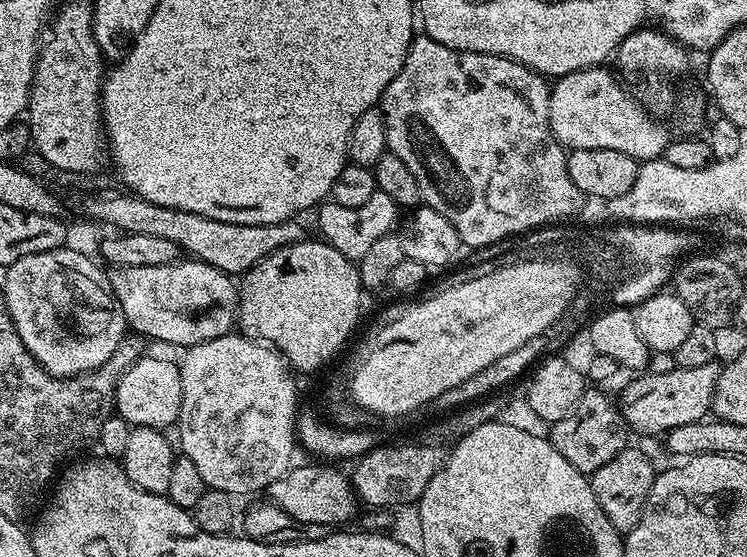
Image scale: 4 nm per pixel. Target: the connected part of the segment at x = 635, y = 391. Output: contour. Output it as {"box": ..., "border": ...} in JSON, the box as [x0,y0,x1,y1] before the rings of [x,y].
{"box":[618,362,721,436],"border":[[[713,362],[706,366],[694,366],[693,368],[678,368],[670,370],[670,374],[640,374],[624,388],[624,393],[618,396],[620,412],[624,416],[624,422],[633,433],[641,432],[644,436],[656,436],[666,434],[678,426],[686,426],[690,422],[698,422],[705,419],[712,412],[712,399],[716,393],[716,383],[720,377],[721,365]]]}

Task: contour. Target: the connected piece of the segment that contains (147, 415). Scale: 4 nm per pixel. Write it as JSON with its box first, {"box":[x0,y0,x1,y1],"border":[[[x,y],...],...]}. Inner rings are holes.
{"box":[115,355,182,430],"border":[[[145,355],[120,375],[116,384],[115,415],[126,418],[126,422],[137,428],[159,428],[168,430],[180,418],[182,402],[182,378],[180,365],[168,360],[159,360],[156,356]]]}

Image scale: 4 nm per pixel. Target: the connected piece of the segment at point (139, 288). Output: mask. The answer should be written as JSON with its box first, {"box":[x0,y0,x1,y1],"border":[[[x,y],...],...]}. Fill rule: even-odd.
{"box":[107,258,238,344],"border":[[[181,258],[166,266],[126,266],[107,269],[108,281],[122,306],[125,325],[152,340],[161,340],[164,344],[201,344],[210,342],[210,338],[227,336],[233,331],[238,320],[238,284],[228,273],[214,266],[204,264],[195,258]]]}

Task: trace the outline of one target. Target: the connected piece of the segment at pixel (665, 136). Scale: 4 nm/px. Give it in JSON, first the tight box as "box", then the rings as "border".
{"box":[550,66,674,162],"border":[[[604,66],[583,68],[559,77],[551,85],[550,130],[554,138],[568,150],[618,150],[621,154],[630,154],[630,158],[638,162],[661,159],[666,146],[674,139],[673,133],[668,133],[666,125],[652,120],[653,113],[635,95],[628,96],[629,89],[606,69]]]}

